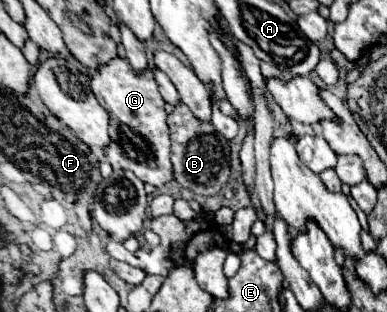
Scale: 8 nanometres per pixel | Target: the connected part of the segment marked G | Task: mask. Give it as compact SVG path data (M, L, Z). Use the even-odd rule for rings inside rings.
M118 57L90 71L88 77L94 97L110 115L110 145L104 149L108 163L114 169L132 171L138 179L154 187L168 183L172 179L170 133L166 125L168 115L164 111L164 99L158 93L152 69L148 67L146 71L136 73L126 57Z

